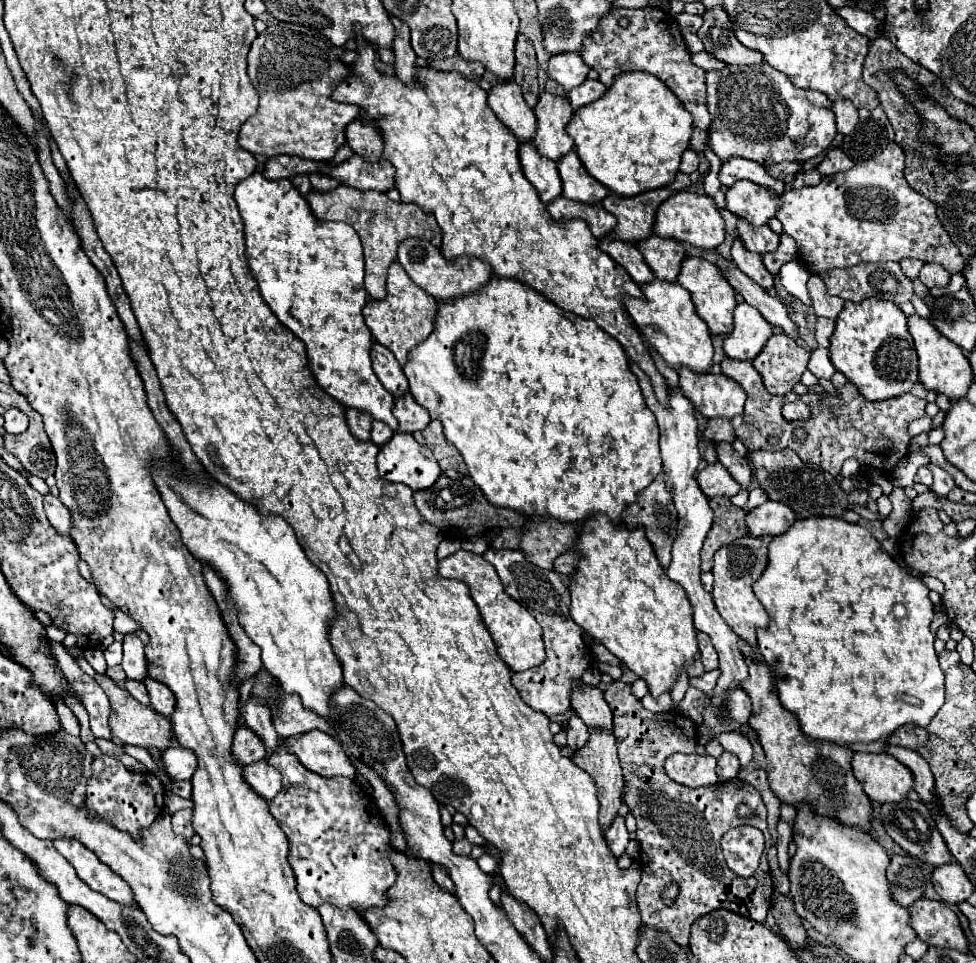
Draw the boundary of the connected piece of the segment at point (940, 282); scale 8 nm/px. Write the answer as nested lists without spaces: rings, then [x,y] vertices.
[[[925,264],[919,272],[919,280],[927,286],[927,288],[935,288],[935,286],[947,286],[949,284],[949,272],[939,266],[939,264]]]

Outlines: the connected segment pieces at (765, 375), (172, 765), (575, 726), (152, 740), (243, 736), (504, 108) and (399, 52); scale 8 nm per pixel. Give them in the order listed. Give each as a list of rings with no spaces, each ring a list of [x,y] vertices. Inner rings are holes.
[[[773,334],[753,360],[753,366],[761,374],[763,384],[771,394],[785,396],[807,370],[809,354],[809,350],[805,350],[793,338],[787,338],[787,334]]]
[[[171,748],[163,752],[165,772],[171,780],[191,780],[193,772],[197,770],[197,756],[193,750],[187,748]]]
[[[571,716],[571,718],[569,718],[565,732],[567,732],[567,746],[569,746],[571,750],[583,748],[583,746],[587,744],[587,740],[589,740],[587,726],[583,724],[583,720],[581,720],[579,716]]]
[[[95,676],[95,682],[105,690],[109,702],[111,702],[111,714],[109,714],[109,726],[111,726],[111,732],[113,736],[121,738],[125,744],[133,744],[133,746],[141,746],[141,748],[147,748],[147,746],[155,746],[159,750],[165,750],[169,746],[169,740],[171,740],[171,722],[157,714],[153,708],[149,706],[143,706],[139,704],[135,698],[131,698],[131,694],[127,694],[125,688],[117,686],[109,676]]]
[[[243,726],[235,732],[231,756],[235,758],[235,762],[241,762],[241,766],[249,766],[251,762],[259,762],[265,756],[265,748],[259,736],[247,726]]]
[[[503,80],[501,84],[491,86],[487,96],[489,108],[515,134],[515,138],[519,142],[529,142],[535,134],[537,120],[533,110],[527,106],[521,88],[513,80]]]
[[[389,16],[395,26],[395,38],[393,38],[393,54],[395,54],[395,72],[403,82],[415,80],[415,52],[409,42],[409,26],[401,22],[395,16]]]

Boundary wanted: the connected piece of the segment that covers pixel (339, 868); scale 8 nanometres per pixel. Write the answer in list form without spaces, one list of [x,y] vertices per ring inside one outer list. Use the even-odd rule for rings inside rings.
[[[279,746],[279,752],[269,758],[271,766],[283,774],[283,788],[269,804],[271,816],[277,820],[285,836],[289,838],[289,864],[295,872],[297,892],[301,900],[313,908],[321,904],[333,904],[337,908],[371,908],[371,906],[385,906],[387,904],[387,890],[395,882],[395,870],[387,858],[387,850],[393,846],[389,844],[389,830],[375,806],[375,800],[359,788],[359,784],[351,778],[323,778],[299,766],[301,762]]]

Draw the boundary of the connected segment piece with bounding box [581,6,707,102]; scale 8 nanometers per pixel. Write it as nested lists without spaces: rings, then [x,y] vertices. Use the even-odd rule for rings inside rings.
[[[655,6],[637,10],[629,8],[611,10],[611,14],[607,14],[603,22],[599,22],[599,30],[593,30],[589,38],[585,38],[581,58],[593,70],[599,72],[599,80],[605,86],[611,86],[613,78],[621,72],[643,70],[665,82],[681,102],[705,102],[707,98],[705,72],[691,62],[691,54],[683,42],[677,20]],[[623,16],[631,20],[627,28],[621,28],[617,24],[617,20]]]

